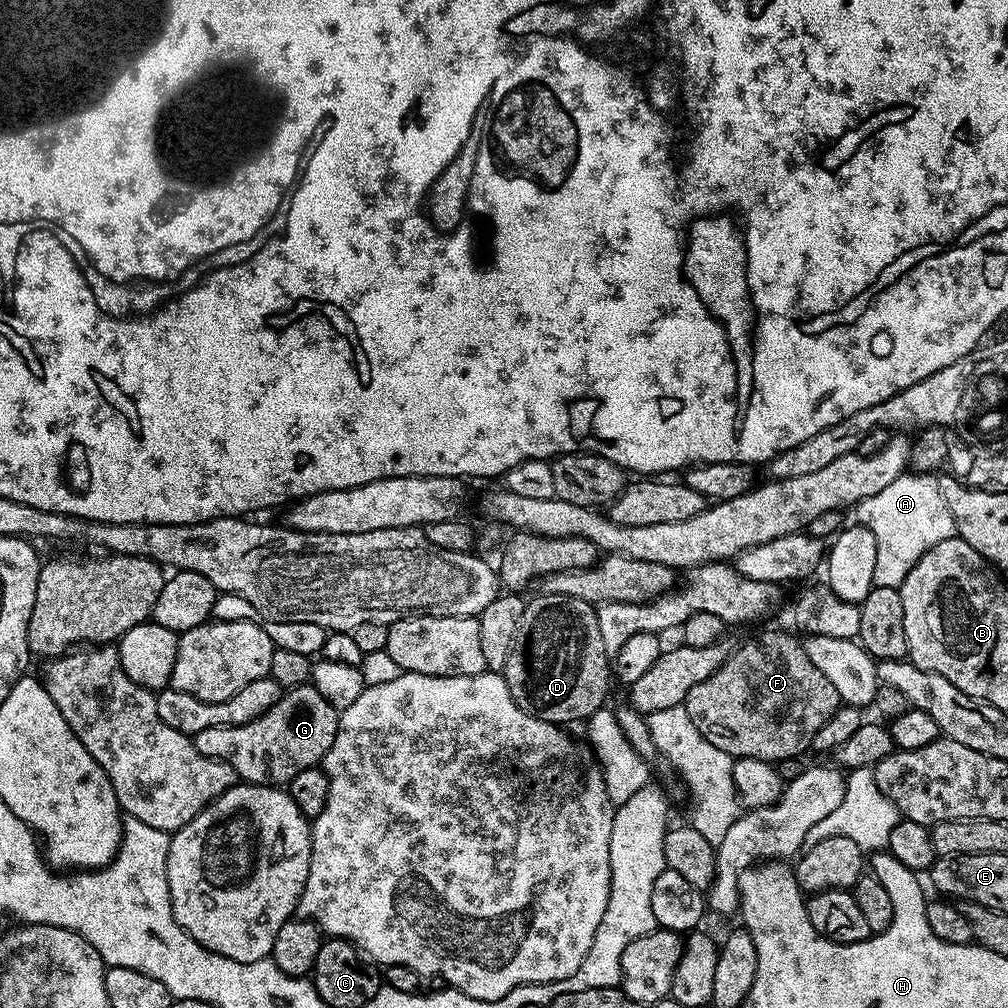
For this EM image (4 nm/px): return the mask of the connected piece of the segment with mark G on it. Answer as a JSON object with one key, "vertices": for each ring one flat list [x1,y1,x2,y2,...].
{"vertices":[[309,682,287,689,284,697,254,722,241,728,202,730,195,736,194,743,202,754,234,766,243,783,284,786,294,778,294,774,323,761,334,742,339,721,338,709]]}

